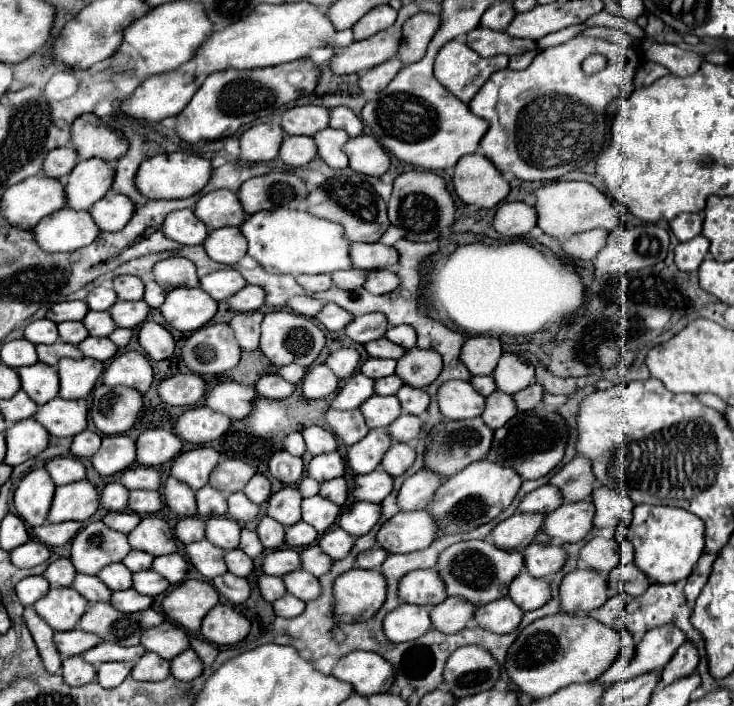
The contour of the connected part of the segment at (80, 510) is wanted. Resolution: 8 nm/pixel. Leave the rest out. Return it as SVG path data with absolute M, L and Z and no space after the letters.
M84 479L78 483L68 483L56 489L52 509L48 513L48 523L60 521L86 521L98 509L98 491Z

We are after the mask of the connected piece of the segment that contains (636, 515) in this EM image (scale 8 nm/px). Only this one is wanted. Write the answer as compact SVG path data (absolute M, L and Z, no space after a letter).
M636 505L632 509L632 523L630 523L630 531L626 533L624 541L630 541L634 547L634 565L654 583L658 585L668 585L668 583L678 583L684 581L698 557L704 551L704 523L700 519L696 519L696 515L684 511L682 508L671 506L652 506L652 505Z

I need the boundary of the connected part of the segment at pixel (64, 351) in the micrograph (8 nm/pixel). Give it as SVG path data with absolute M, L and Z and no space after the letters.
M56 341L52 345L36 345L36 351L38 351L38 359L46 365L56 365L62 357L70 357L70 359L84 357L76 345L62 343L62 341Z

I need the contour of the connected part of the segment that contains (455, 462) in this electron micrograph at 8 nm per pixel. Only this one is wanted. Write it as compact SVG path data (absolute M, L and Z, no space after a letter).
M480 417L464 419L464 421L442 421L434 425L426 439L426 453L424 453L424 469L436 471L442 477L452 477L458 471L462 471L466 465L480 461L486 457L490 445L492 445L494 431L484 425Z

